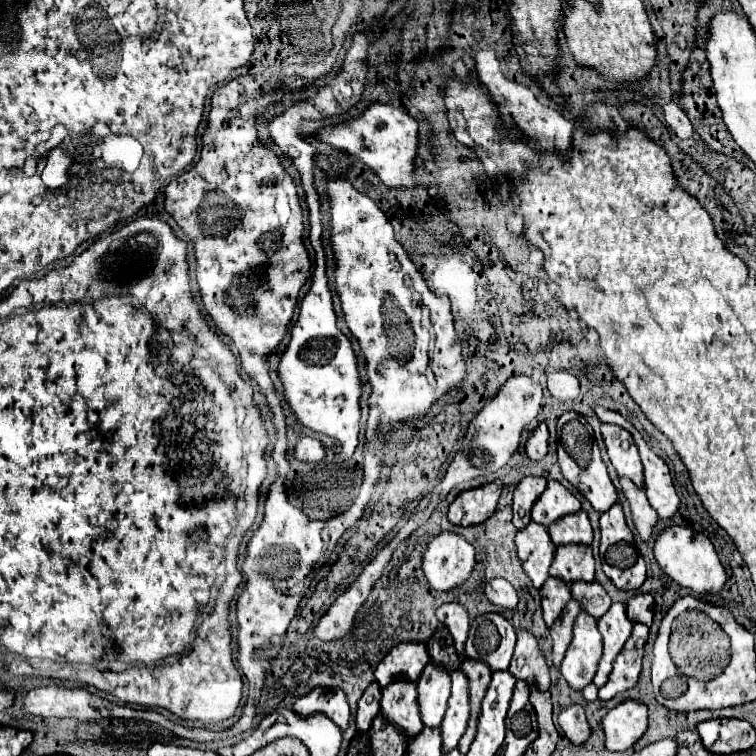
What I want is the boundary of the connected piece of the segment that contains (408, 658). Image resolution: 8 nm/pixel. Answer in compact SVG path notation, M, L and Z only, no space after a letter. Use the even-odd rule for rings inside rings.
M400 642L376 664L374 676L382 688L390 684L390 680L418 680L428 662L430 656L424 642Z

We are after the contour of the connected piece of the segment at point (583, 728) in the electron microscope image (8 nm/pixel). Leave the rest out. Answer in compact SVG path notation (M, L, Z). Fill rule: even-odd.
M572 704L564 708L558 716L558 724L564 730L564 736L572 744L584 744L590 736L590 726L586 722L586 714L580 704Z

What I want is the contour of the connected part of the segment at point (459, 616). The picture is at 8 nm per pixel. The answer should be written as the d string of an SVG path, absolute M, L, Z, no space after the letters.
M448 602L448 604L442 604L436 610L436 616L438 616L440 624L444 624L450 630L450 634L454 638L454 644L456 644L456 654L464 660L466 658L464 644L466 644L468 628L470 628L468 610L462 604L458 604L458 602Z

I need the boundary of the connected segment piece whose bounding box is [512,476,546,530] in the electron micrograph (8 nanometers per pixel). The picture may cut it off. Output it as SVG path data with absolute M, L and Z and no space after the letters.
M524 476L514 490L514 518L512 524L522 530L530 522L530 508L546 488L544 476Z

